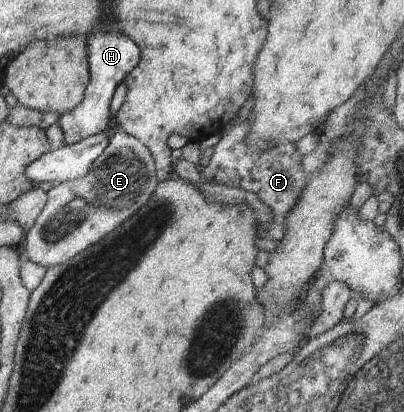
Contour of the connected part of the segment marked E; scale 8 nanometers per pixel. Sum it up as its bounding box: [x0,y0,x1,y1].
[26,130,158,269]

